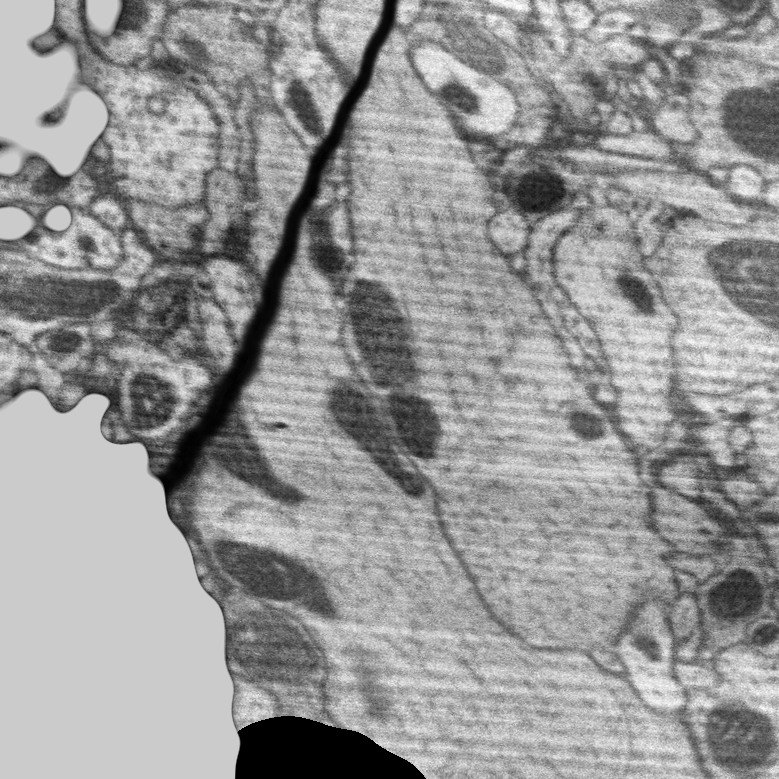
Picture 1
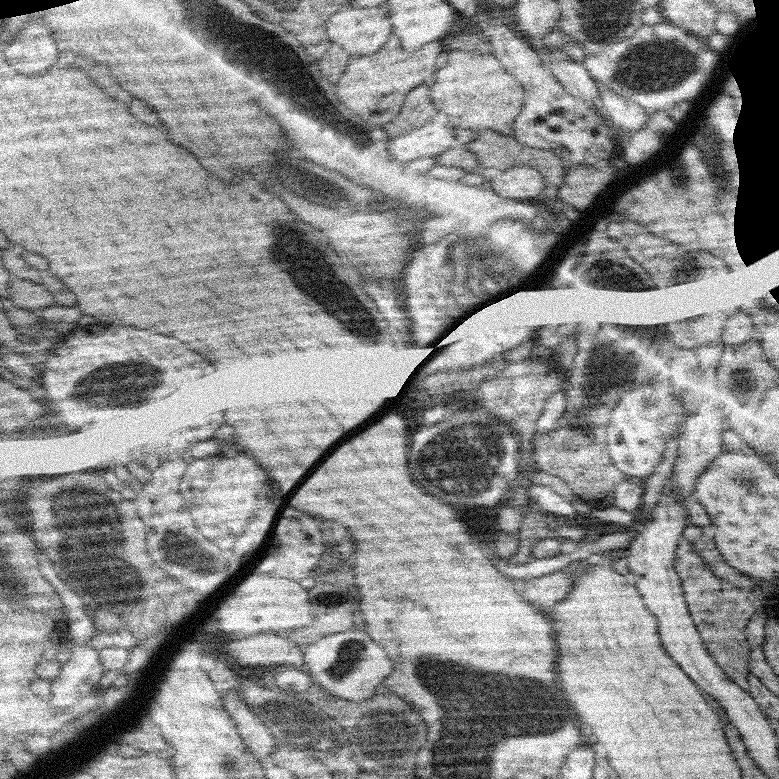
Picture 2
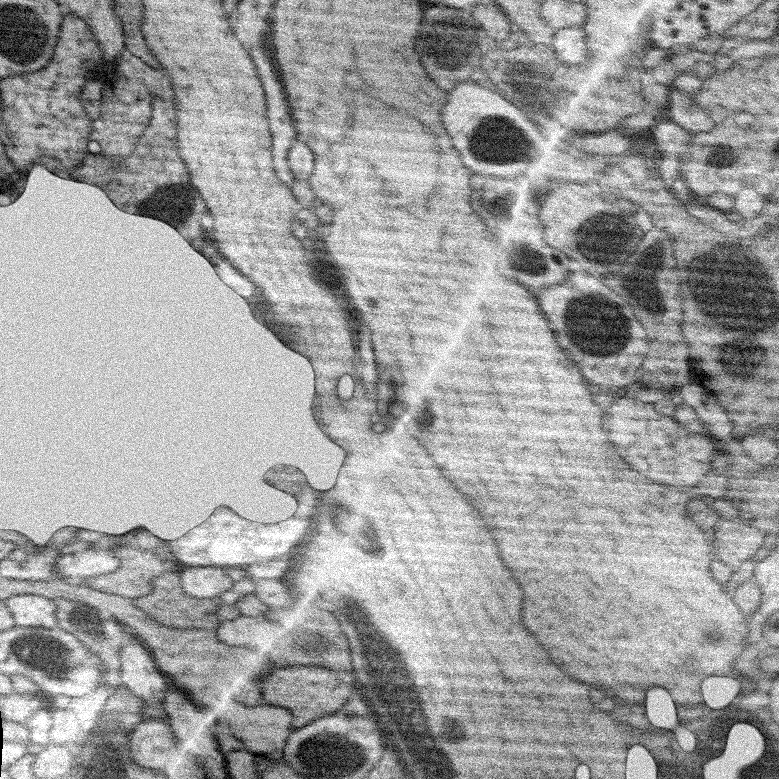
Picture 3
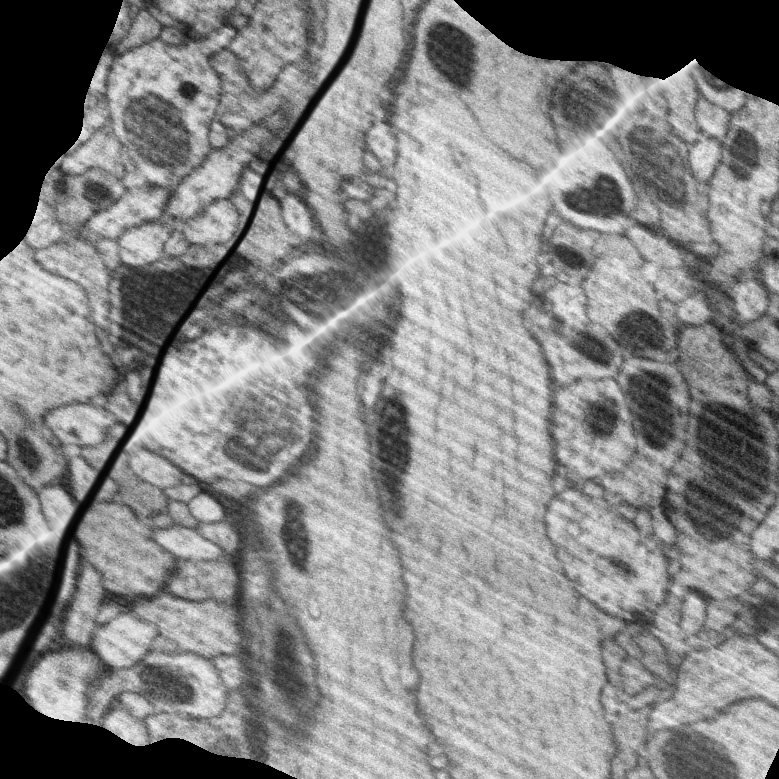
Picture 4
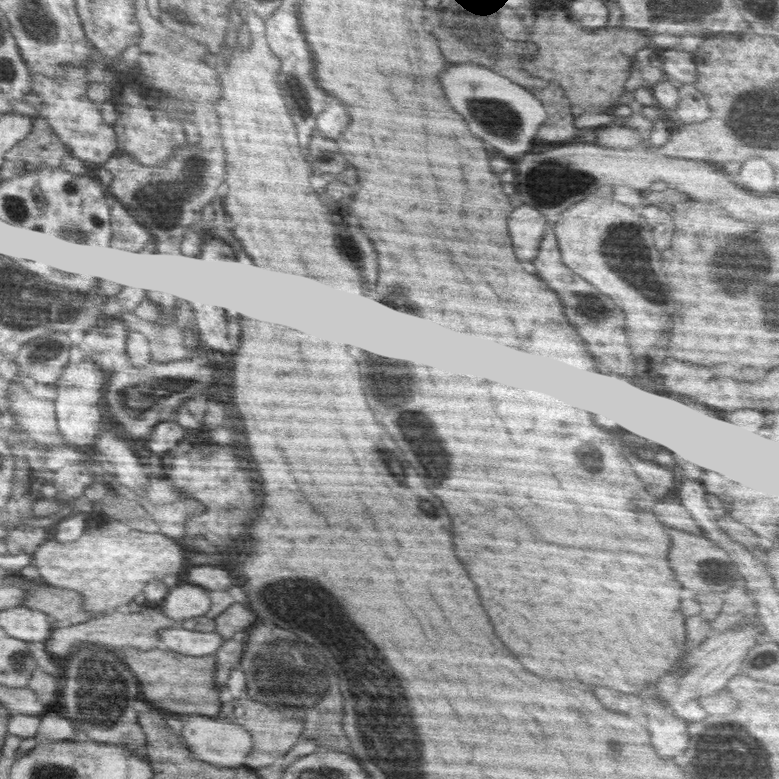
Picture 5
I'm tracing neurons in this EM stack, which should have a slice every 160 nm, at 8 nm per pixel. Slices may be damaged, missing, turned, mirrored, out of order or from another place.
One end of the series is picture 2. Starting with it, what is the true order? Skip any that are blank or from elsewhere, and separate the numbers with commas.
2, 4, 3, 5, 1

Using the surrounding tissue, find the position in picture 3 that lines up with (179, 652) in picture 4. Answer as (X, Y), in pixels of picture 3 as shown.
(326, 717)

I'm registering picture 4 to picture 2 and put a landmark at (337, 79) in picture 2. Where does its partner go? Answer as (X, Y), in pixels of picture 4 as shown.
(246, 660)

